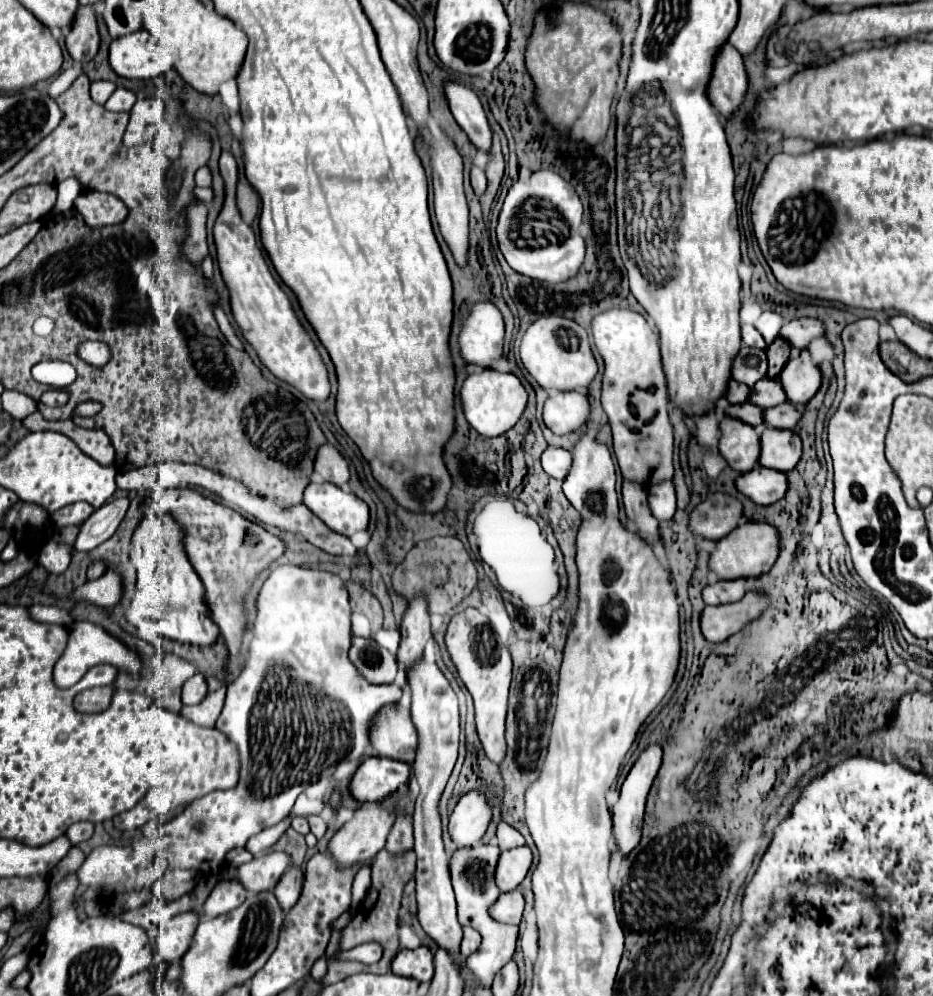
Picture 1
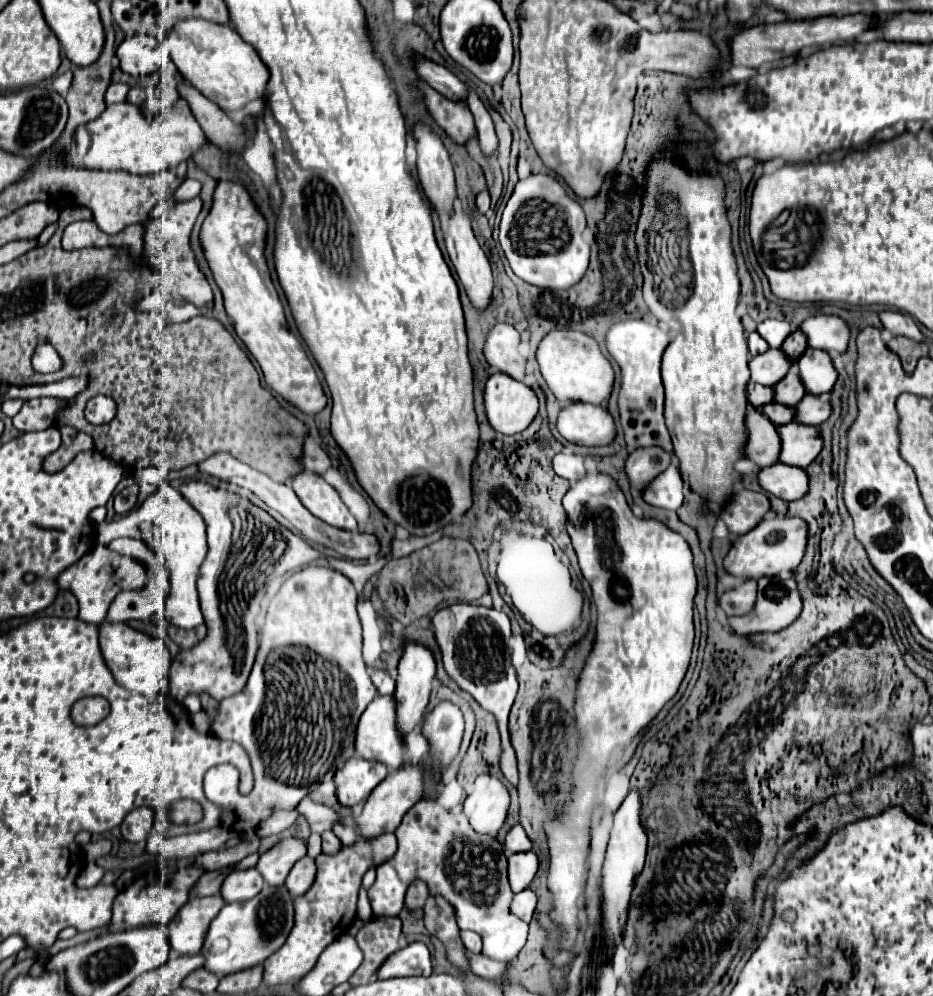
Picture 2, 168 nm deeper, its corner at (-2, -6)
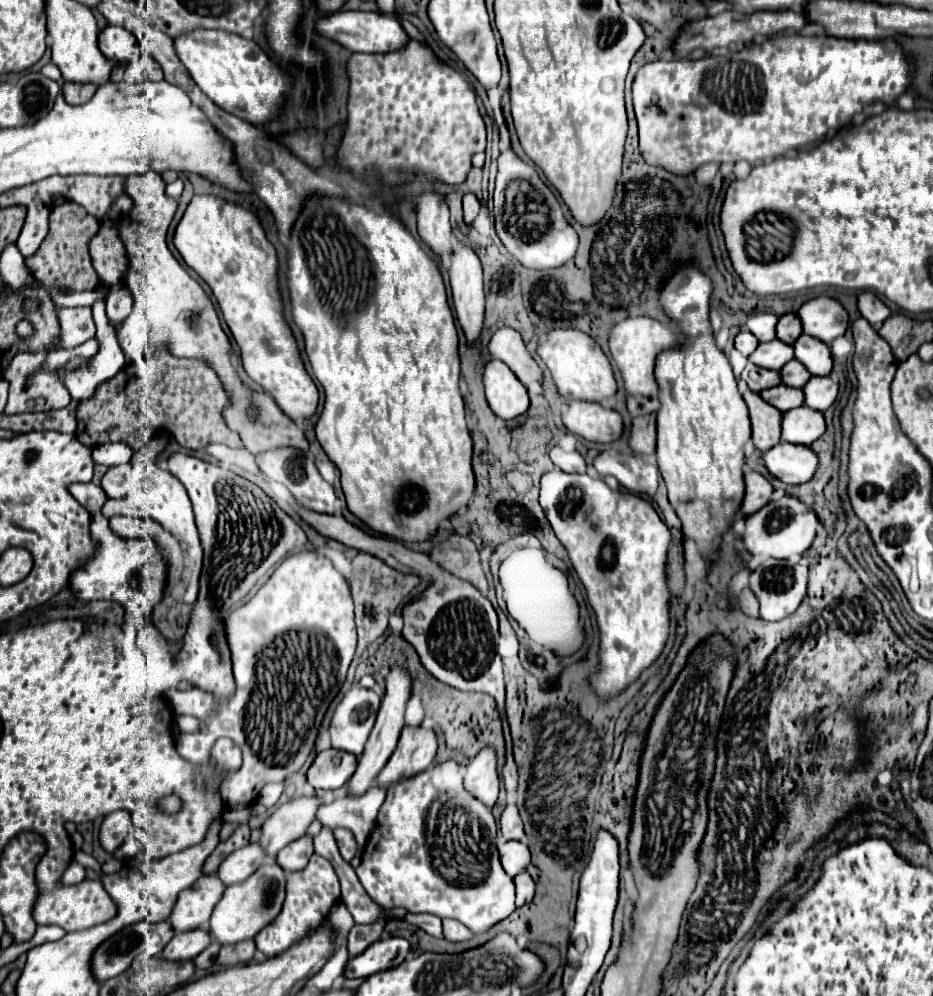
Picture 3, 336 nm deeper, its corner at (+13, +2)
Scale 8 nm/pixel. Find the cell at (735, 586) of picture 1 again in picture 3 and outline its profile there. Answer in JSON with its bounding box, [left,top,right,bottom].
[740,588,760,618]

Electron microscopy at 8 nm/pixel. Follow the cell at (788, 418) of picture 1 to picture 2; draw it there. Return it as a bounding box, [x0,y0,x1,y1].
[795,394,831,426]

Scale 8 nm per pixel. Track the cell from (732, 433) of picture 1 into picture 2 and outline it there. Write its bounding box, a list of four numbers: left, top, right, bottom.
[743,406,779,468]

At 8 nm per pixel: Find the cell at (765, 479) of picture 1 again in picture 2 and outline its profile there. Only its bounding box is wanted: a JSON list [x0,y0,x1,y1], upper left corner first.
[759,464,807,500]

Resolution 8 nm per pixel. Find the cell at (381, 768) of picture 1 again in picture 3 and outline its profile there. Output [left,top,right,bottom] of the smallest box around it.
[306,748,356,792]

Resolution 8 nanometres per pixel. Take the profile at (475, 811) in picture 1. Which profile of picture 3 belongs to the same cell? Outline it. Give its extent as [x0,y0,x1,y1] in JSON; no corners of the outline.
[464,746,500,808]

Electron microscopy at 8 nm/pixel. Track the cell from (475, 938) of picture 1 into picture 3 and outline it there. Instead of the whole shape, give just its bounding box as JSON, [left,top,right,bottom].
[442,920,472,940]

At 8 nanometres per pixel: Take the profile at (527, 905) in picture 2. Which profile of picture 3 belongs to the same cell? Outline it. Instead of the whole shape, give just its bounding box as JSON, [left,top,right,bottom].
[514,870,536,906]

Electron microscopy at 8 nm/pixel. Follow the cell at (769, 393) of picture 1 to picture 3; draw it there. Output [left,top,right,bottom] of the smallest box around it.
[780,358,812,388]

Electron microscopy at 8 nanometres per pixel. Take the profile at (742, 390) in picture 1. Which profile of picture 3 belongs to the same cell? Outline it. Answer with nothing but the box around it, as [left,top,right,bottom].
[742,362,782,392]

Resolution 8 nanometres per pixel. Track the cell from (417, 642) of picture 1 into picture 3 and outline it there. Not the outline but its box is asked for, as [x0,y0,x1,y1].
[348,668,410,796]

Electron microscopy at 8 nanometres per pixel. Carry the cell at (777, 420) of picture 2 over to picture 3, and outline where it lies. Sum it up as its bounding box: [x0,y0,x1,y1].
[760,384,804,412]

